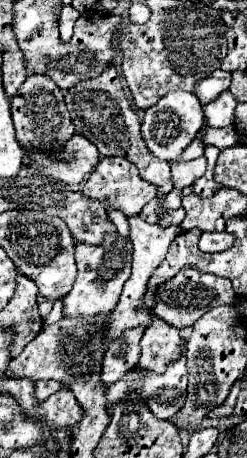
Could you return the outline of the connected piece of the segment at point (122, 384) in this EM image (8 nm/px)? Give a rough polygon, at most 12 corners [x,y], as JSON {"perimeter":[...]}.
{"perimeter":[[185,358],[163,376],[131,370],[107,388],[109,408],[129,392],[173,418],[185,404]]}

